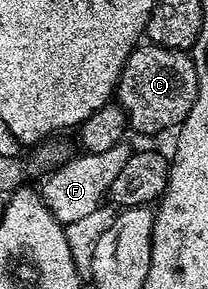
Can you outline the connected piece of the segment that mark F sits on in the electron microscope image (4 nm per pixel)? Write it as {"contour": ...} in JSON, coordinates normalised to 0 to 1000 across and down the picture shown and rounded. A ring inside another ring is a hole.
{"contour":[[[601,491],[572,495],[534,519],[495,519],[495,533],[409,526],[389,540],[356,536],[231,612],[240,623],[216,640],[192,640],[188,661],[216,716],[284,779],[322,782],[341,768],[380,768],[380,754],[438,740],[438,727],[490,716],[534,630],[553,630],[572,588],[611,574],[630,536],[630,512],[611,502]]]}

